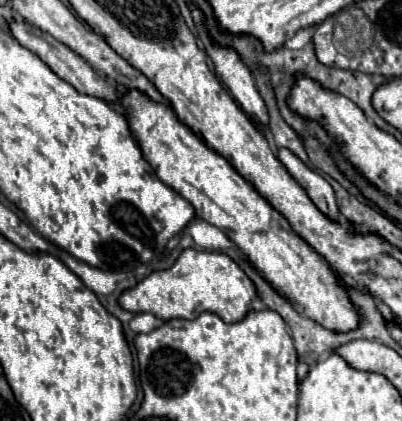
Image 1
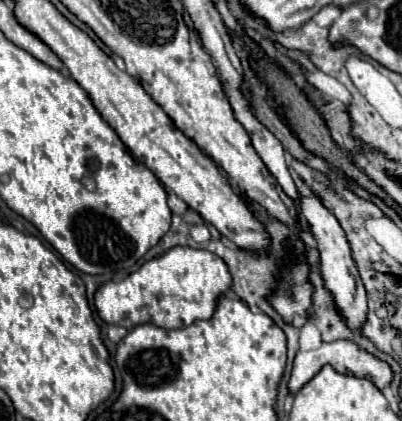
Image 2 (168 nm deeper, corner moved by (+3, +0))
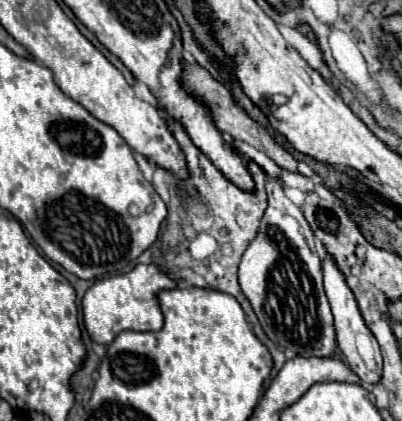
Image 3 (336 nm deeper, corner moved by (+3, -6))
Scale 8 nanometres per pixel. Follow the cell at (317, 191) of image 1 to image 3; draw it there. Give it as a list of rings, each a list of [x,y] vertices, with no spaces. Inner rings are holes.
[[[324,254],[322,260],[322,272],[324,272],[324,290],[334,314],[334,328],[336,328],[336,340],[342,348],[342,354],[348,362],[348,366],[360,376],[362,382],[366,384],[374,384],[380,380],[382,374],[382,356],[378,350],[378,342],[374,338],[374,334],[370,334],[370,328],[366,326],[360,310],[358,310],[358,302],[354,298],[354,292],[350,290],[350,286],[346,284],[346,276],[342,274],[342,270],[338,268],[336,260],[332,254]]]

